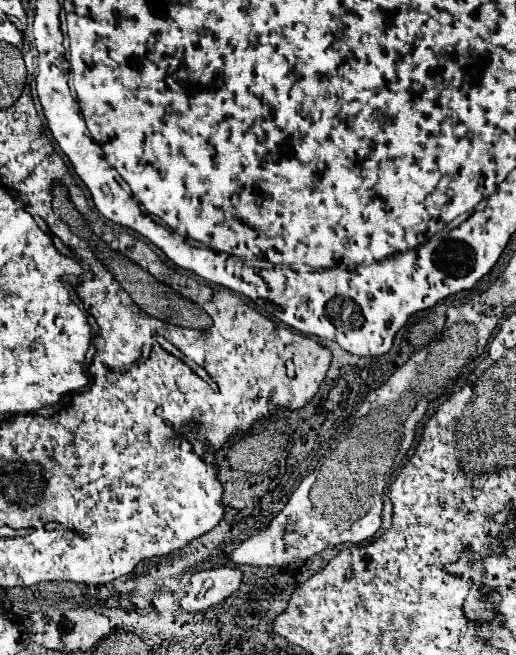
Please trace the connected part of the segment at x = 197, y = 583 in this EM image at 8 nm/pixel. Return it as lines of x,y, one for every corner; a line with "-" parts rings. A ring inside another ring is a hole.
220,566
196,572
190,580
190,588
180,598
180,606
186,612
202,612
216,606
242,584
242,570
238,566

